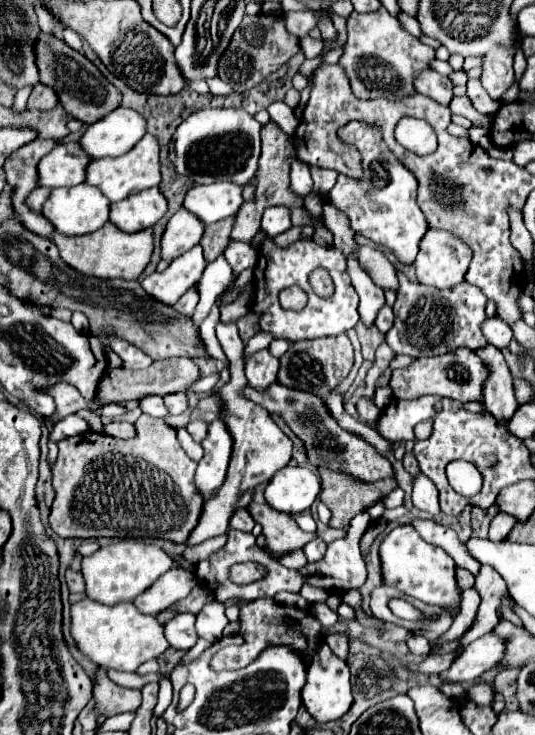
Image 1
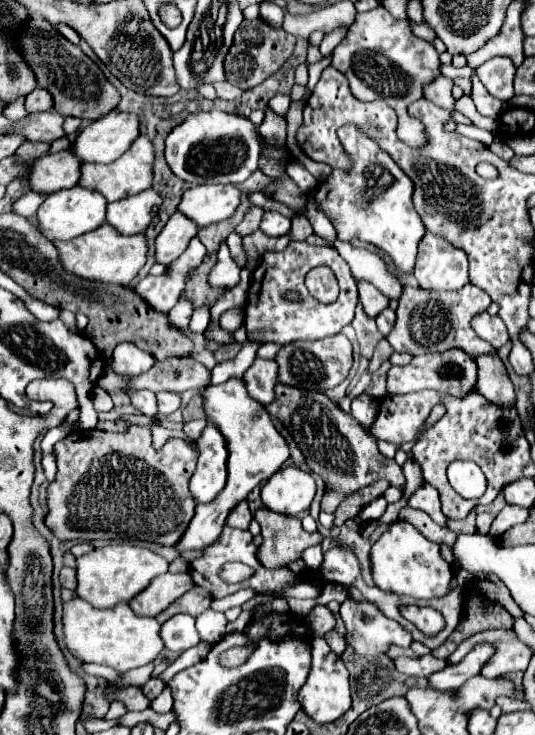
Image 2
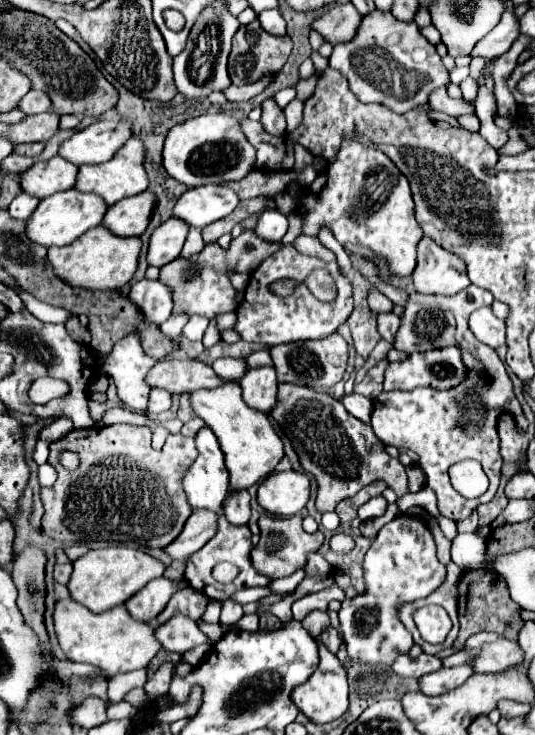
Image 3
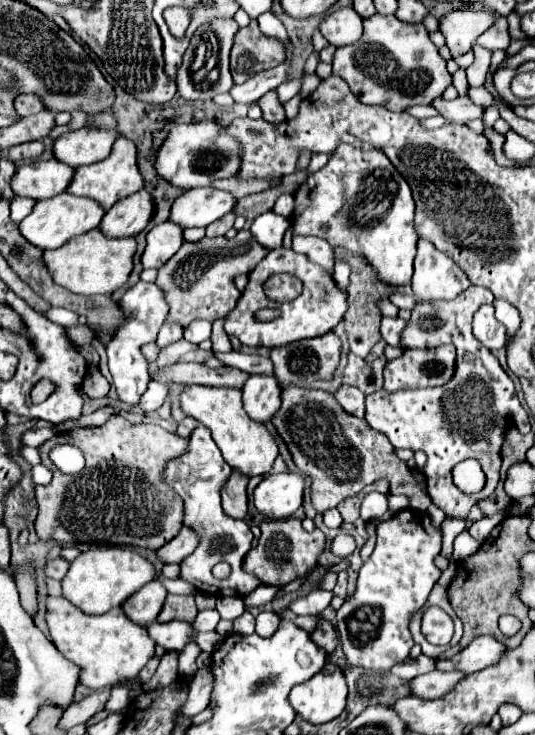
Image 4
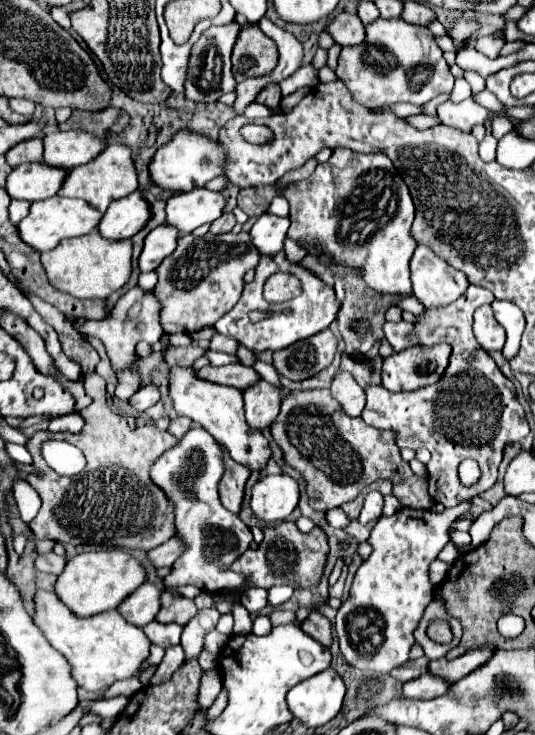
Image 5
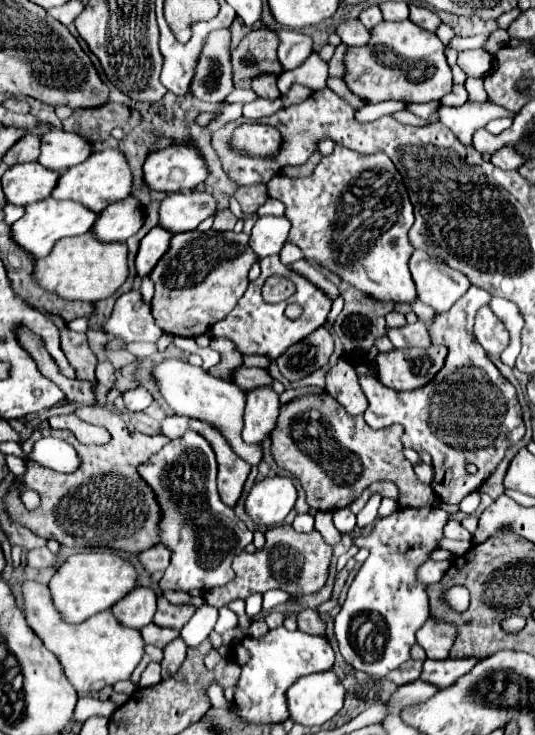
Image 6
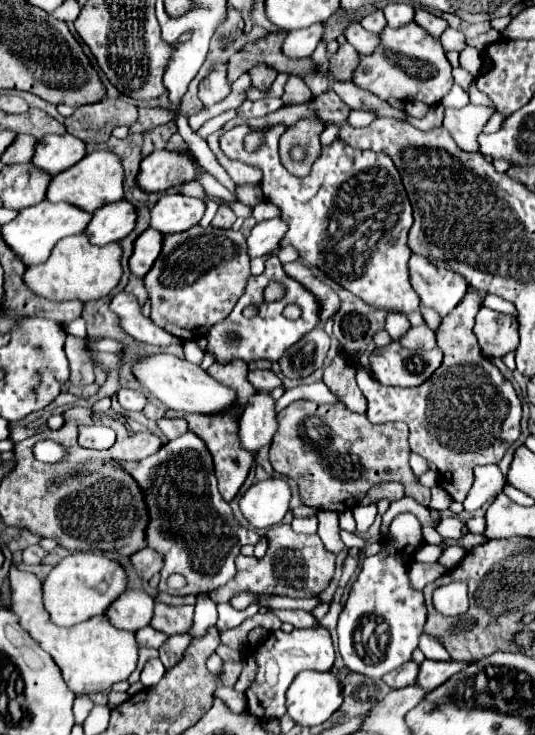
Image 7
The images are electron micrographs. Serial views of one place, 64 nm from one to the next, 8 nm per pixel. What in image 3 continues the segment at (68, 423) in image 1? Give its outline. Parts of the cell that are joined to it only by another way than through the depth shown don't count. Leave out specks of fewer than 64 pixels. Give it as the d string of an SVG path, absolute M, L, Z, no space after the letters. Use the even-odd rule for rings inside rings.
M47 441L37 442L34 454L32 454L32 458L34 458L34 462L36 462L36 464L41 465L47 461L50 443L51 442Z

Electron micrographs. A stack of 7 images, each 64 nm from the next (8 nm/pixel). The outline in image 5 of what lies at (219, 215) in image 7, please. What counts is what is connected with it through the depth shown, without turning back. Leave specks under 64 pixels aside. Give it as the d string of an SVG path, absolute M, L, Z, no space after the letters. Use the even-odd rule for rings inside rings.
M224 212L218 220L214 220L212 222L212 226L210 226L210 232L212 234L222 234L222 232L230 232L232 228L234 228L234 224L236 224L236 220L234 220L234 214L232 212Z

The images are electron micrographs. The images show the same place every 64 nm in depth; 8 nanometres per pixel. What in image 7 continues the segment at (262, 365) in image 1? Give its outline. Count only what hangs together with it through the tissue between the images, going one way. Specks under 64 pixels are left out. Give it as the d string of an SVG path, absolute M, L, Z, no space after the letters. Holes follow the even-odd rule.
M266 392L254 394L240 416L238 426L240 446L252 454L258 454L262 446L268 446L272 442L276 426L278 424L276 424L274 400Z

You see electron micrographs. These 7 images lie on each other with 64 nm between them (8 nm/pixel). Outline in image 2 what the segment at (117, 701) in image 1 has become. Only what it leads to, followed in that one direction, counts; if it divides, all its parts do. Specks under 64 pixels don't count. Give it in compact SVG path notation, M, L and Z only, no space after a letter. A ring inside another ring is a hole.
M128 686L122 690L108 690L108 698L112 700L122 700L128 710L146 710L150 706L150 700L144 696L142 688Z

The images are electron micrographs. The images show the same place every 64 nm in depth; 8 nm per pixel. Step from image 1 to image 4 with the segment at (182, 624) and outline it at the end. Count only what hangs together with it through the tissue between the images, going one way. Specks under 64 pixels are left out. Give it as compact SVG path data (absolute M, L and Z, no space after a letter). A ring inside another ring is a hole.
M172 620L172 622L166 622L166 624L152 622L152 624L146 626L146 630L152 636L152 640L158 646L162 646L164 650L182 650L192 636L190 624L180 622L180 620ZM200 632L200 634L196 636L196 642L200 644L200 648L202 648L204 652L212 652L212 650L220 648L220 644L224 642L224 636L220 636L218 632Z

